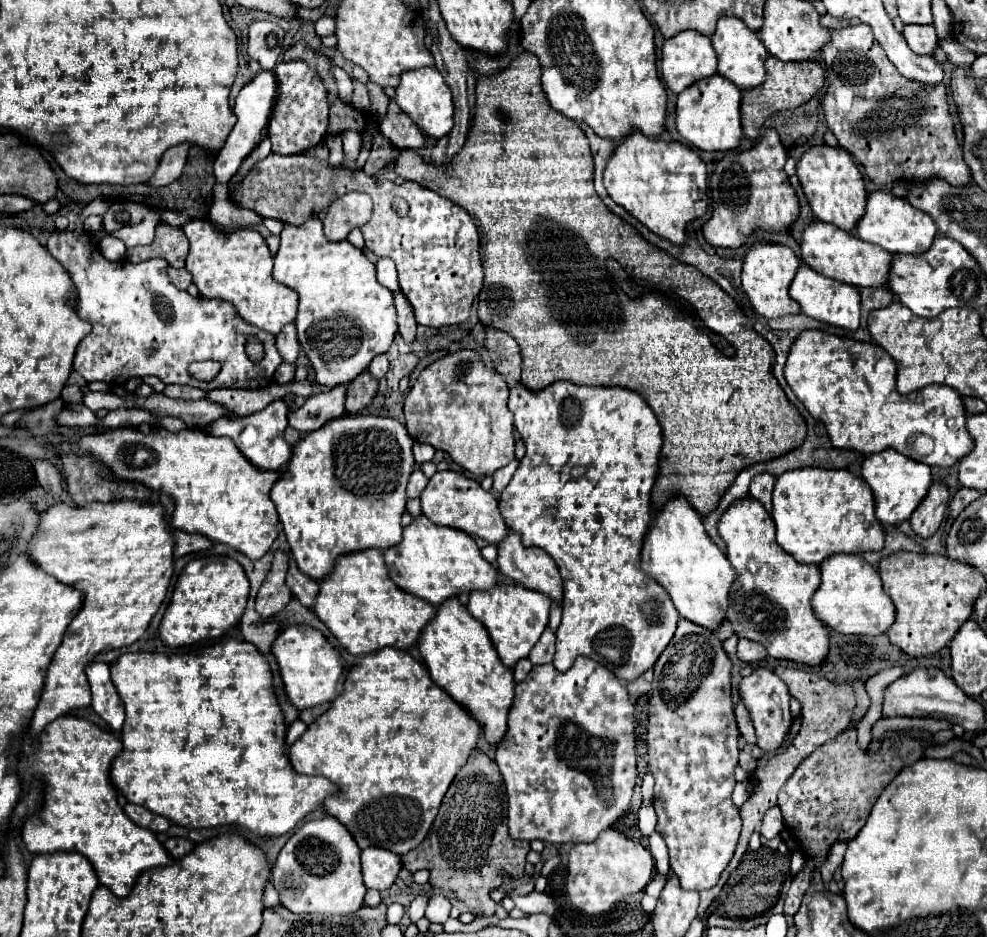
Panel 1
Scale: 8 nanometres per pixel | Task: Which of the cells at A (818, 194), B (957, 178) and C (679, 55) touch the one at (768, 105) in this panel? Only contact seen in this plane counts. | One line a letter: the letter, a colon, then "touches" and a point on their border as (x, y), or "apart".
A: apart
B: touches (825, 75)
C: apart

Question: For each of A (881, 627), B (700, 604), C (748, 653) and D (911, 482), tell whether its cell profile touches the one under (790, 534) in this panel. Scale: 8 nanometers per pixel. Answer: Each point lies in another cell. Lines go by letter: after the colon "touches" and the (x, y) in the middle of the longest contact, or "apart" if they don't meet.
A: touches (839, 553)
B: apart
C: apart
D: touches (874, 501)

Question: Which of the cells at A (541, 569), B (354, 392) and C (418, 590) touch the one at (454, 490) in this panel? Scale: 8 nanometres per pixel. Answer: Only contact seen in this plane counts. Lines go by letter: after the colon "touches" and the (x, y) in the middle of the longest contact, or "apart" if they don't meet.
A: touches (502, 536)
B: apart
C: touches (446, 526)

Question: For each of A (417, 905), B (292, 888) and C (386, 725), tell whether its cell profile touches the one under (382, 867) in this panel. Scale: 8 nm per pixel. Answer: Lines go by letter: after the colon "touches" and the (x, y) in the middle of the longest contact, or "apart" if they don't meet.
A: apart
B: touches (361, 871)
C: touches (382, 848)

